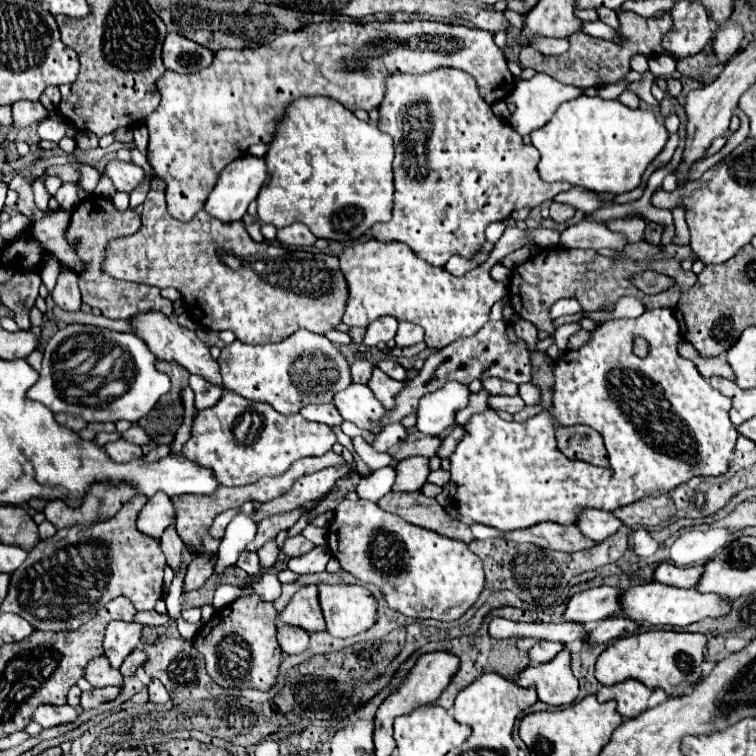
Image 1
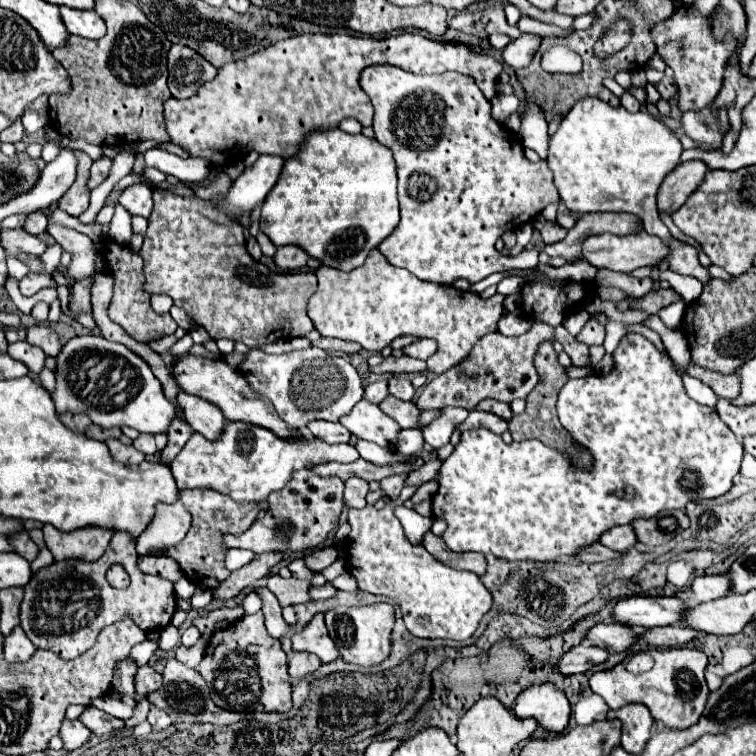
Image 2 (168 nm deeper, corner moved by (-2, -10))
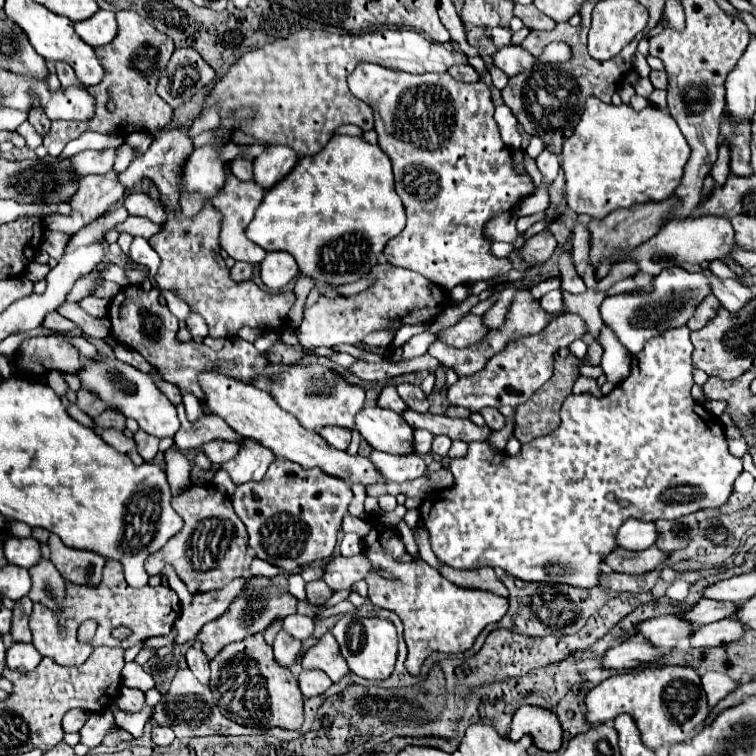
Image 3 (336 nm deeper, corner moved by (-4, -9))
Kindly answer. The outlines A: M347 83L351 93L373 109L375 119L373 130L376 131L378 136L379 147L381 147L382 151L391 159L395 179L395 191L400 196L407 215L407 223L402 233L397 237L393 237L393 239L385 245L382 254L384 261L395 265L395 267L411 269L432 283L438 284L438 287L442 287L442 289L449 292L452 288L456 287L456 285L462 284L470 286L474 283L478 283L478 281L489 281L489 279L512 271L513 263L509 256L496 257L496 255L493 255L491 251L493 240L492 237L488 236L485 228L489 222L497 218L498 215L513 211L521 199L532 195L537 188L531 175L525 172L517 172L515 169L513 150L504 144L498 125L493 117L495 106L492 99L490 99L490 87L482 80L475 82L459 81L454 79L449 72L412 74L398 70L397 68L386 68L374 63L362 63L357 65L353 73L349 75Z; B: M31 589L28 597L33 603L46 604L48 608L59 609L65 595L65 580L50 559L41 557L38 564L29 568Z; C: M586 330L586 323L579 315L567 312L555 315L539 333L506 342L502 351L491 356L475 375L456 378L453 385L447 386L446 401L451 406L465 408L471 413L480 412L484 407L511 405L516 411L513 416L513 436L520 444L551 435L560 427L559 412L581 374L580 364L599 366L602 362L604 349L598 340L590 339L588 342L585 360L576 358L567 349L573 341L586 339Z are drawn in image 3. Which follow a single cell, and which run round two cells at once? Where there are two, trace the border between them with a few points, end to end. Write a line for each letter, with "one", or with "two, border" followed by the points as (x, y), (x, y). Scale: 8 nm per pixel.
A: one
B: one
C: two, border (566, 348), (561, 347), (553, 355), (551, 375), (527, 401), (515, 408)

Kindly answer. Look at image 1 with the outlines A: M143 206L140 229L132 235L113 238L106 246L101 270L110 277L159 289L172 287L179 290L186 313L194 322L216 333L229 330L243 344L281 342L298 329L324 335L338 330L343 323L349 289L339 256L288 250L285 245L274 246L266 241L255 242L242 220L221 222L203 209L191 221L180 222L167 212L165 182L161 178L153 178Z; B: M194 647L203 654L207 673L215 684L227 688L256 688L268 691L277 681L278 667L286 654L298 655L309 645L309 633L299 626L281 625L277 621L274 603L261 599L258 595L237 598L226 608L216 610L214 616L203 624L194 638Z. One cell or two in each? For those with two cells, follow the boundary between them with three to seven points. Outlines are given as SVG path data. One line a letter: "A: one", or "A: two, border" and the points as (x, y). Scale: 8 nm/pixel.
A: one
B: two, border (278, 624), (276, 626), (276, 640), (283, 655)

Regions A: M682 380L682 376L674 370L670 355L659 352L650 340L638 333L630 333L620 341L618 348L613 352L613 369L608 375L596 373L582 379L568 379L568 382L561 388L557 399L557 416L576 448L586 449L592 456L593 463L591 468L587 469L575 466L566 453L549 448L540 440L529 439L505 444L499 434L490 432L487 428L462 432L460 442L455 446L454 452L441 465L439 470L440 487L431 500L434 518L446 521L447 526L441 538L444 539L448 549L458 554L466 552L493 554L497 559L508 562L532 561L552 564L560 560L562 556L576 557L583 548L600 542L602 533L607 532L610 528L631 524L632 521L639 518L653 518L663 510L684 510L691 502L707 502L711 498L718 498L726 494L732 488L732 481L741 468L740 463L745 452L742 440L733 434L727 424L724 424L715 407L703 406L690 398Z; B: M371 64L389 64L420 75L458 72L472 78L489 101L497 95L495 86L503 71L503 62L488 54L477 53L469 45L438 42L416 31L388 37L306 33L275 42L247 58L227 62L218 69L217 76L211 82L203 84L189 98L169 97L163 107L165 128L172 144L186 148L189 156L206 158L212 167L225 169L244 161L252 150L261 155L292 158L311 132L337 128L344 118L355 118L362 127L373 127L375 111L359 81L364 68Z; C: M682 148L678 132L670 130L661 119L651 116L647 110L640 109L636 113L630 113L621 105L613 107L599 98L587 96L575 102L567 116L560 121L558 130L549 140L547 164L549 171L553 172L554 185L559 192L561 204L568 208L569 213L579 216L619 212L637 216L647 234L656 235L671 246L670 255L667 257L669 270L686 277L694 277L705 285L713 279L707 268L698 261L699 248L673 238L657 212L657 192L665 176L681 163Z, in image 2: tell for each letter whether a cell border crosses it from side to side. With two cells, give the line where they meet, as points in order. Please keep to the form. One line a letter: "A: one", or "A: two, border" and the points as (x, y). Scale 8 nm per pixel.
A: one
B: one
C: one

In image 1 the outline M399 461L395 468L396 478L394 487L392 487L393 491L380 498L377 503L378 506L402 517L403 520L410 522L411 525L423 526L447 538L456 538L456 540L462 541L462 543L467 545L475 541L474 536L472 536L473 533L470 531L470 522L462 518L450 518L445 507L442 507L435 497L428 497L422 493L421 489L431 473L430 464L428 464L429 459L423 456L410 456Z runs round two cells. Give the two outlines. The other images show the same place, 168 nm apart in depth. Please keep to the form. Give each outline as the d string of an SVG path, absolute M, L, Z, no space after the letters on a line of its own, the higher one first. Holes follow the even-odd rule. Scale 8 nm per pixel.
M410 456L399 461L395 468L396 478L392 490L398 493L421 491L431 473L429 459L423 456Z
M392 491L380 498L377 504L384 510L402 517L411 525L423 526L447 538L456 538L467 545L475 541L470 531L470 522L462 518L450 518L445 507L442 507L435 497L428 497L422 491Z

